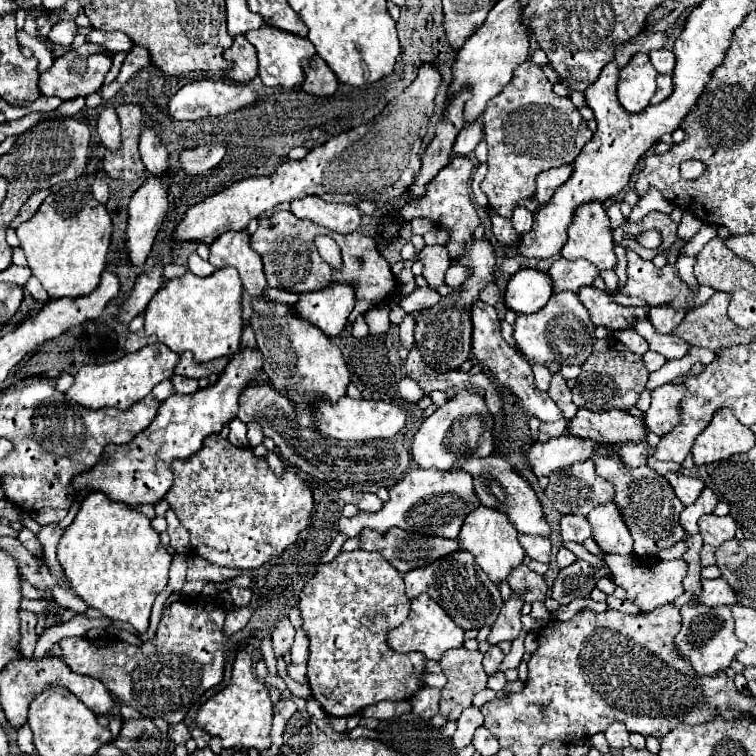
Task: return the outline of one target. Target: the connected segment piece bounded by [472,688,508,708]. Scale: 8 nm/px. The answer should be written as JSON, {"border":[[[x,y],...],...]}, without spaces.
{"border":[[[486,688],[484,690],[478,692],[474,696],[473,701],[472,701],[472,705],[477,708],[480,708],[482,705],[484,705],[489,700],[493,700],[493,699],[499,698],[499,697],[505,697],[507,695],[508,695],[508,693],[506,693],[503,690],[495,692],[491,689]]]}

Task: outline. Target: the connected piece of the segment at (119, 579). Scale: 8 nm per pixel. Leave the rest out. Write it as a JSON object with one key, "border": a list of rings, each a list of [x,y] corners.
{"border":[[[92,491],[82,501],[76,519],[70,523],[58,543],[58,561],[74,593],[84,599],[88,607],[102,611],[112,621],[126,621],[138,633],[144,633],[148,629],[154,599],[166,587],[172,555],[160,545],[158,533],[150,527],[150,519],[146,515],[130,509],[126,503],[110,501],[100,491]]]}

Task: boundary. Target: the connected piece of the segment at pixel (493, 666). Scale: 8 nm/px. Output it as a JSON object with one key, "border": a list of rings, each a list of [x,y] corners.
{"border":[[[494,645],[494,647],[484,655],[484,671],[486,671],[488,675],[498,673],[498,667],[500,667],[502,659],[504,659],[504,653],[500,651],[500,647]]]}

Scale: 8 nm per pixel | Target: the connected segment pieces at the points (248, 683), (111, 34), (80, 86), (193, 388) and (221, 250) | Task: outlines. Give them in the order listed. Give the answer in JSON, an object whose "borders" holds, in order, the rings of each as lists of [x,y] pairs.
{"borders":[[[[238,651],[234,665],[232,665],[232,679],[226,689],[210,697],[196,715],[196,725],[210,735],[222,737],[222,747],[256,747],[264,751],[270,747],[270,729],[272,729],[272,703],[268,697],[266,685],[254,675],[252,659],[246,651]]],[[[92,29],[86,37],[88,43],[98,43],[102,47],[106,47],[106,51],[110,55],[120,53],[120,51],[130,51],[134,45],[130,43],[130,39],[120,33],[120,31],[100,31],[100,29]]],[[[68,51],[54,59],[54,65],[40,75],[38,87],[42,95],[56,95],[62,101],[78,95],[86,97],[102,87],[110,67],[112,59],[108,55],[82,57],[76,51]]],[[[172,375],[172,383],[174,383],[176,393],[182,393],[182,395],[190,395],[190,393],[196,393],[198,391],[198,381],[196,379],[190,379],[190,377]]],[[[222,233],[212,245],[210,245],[210,257],[208,261],[214,267],[236,267],[240,273],[240,279],[244,283],[244,289],[252,297],[260,297],[266,289],[266,279],[262,271],[262,259],[260,255],[250,247],[248,233]]]]}

